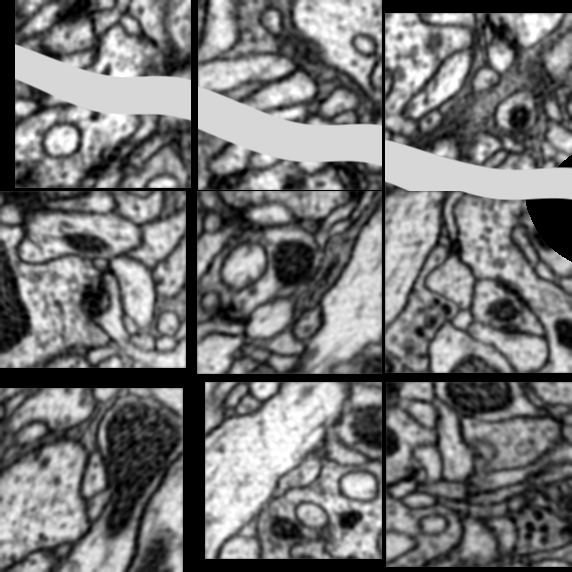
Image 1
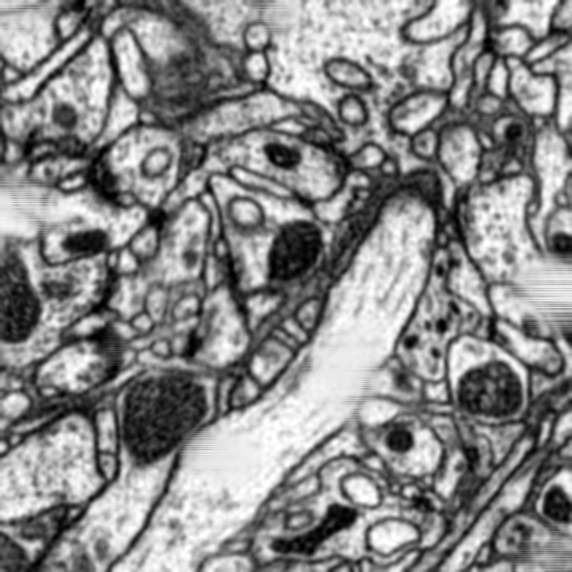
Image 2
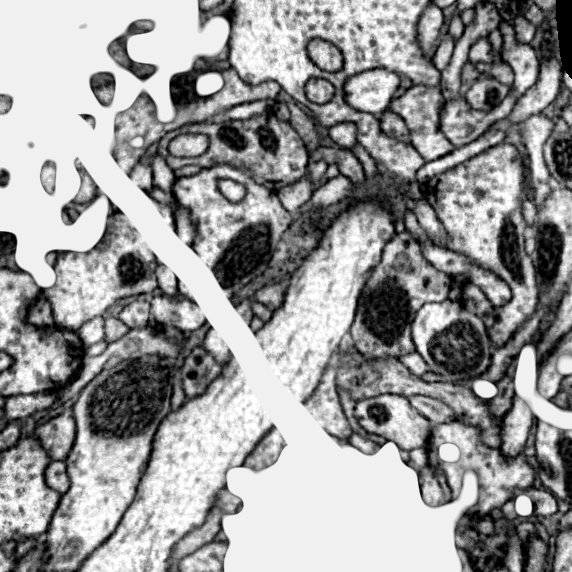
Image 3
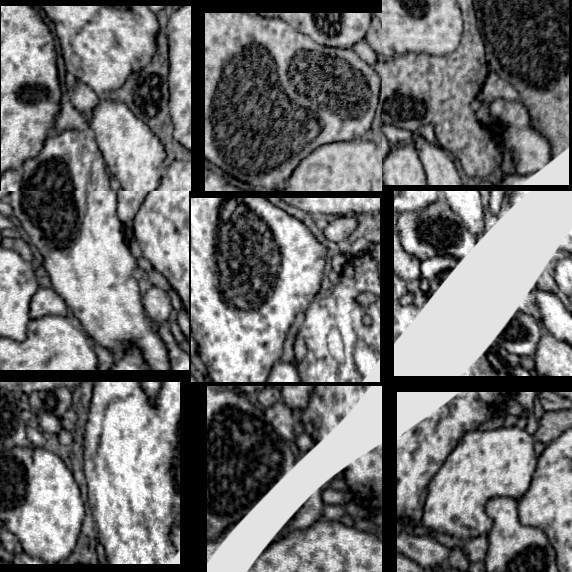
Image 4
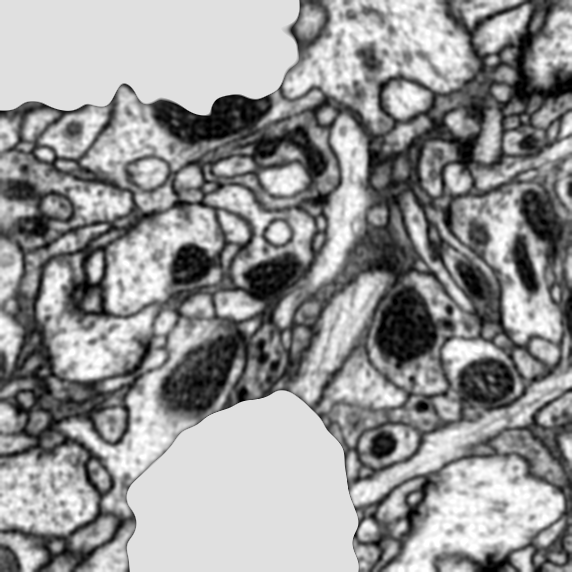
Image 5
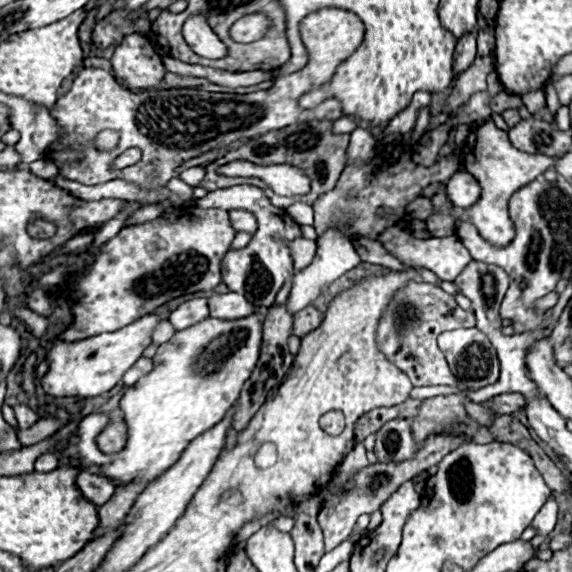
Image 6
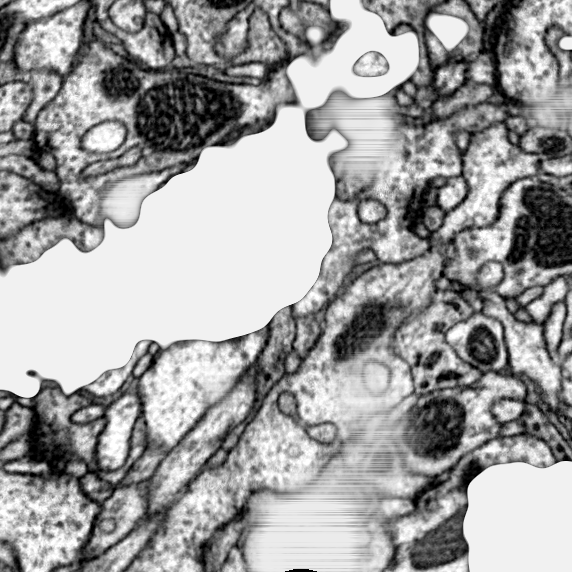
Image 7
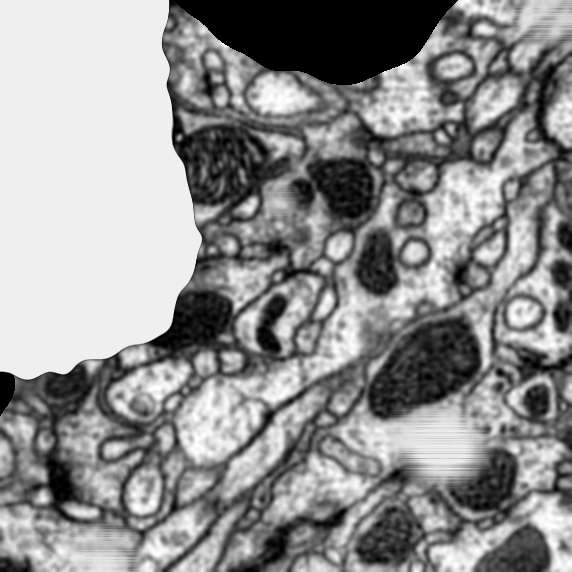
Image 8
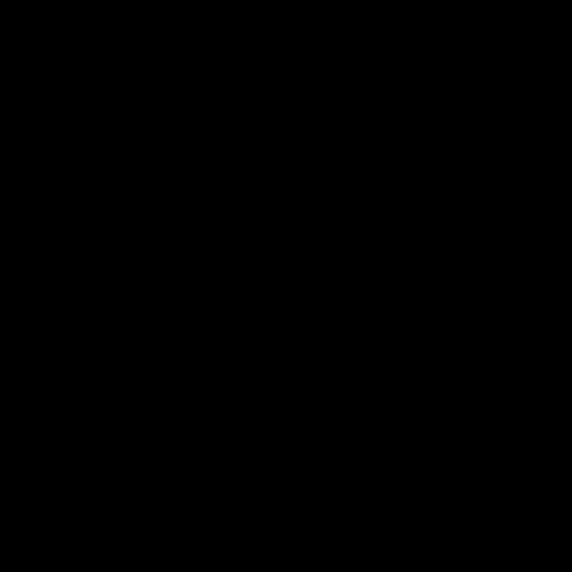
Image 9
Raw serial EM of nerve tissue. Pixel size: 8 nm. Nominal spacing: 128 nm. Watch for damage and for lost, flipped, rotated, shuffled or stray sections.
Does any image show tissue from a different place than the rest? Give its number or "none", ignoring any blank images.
4

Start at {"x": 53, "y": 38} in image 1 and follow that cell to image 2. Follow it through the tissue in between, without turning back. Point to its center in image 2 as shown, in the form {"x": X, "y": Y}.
{"x": 67, "y": 25}

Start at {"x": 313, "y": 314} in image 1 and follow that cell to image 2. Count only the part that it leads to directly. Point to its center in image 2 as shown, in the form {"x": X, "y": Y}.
{"x": 309, "y": 314}

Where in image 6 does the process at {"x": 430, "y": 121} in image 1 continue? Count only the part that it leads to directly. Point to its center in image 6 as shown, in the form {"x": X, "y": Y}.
{"x": 442, "y": 223}

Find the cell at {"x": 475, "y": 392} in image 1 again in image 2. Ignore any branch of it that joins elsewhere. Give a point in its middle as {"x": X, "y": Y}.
{"x": 492, "y": 401}

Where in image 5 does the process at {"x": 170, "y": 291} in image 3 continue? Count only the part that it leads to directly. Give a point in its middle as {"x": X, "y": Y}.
{"x": 230, "y": 251}

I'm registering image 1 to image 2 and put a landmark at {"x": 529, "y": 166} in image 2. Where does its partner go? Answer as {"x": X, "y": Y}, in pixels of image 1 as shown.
{"x": 535, "y": 151}

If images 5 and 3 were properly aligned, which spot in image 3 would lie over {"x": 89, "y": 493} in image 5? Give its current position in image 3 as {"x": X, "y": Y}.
{"x": 46, "y": 503}

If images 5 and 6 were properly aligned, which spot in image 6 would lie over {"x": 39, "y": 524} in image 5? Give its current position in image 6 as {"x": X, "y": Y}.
{"x": 36, "y": 539}

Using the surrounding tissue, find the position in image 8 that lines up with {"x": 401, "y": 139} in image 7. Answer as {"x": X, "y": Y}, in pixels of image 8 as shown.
{"x": 446, "y": 184}

